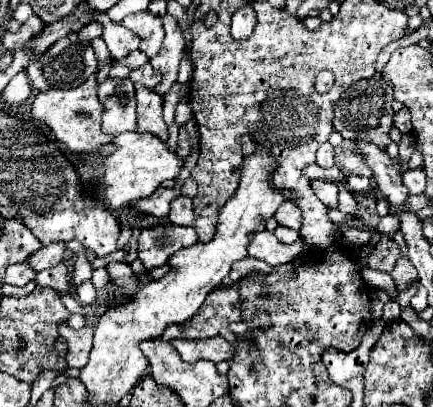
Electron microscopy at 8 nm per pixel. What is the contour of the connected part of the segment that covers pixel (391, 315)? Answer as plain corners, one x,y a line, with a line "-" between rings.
395,300
387,302
387,304
383,306
383,320
385,320
385,322
399,320
399,312
401,312
401,306
399,306

